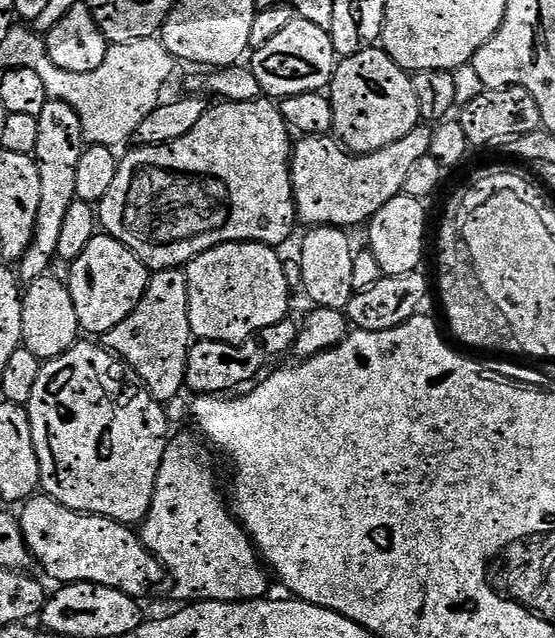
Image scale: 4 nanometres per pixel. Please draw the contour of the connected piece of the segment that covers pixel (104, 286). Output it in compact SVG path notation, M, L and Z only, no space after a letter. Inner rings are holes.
M107 232L97 233L86 244L86 252L71 263L70 270L72 275L66 278L66 285L78 312L80 329L87 333L89 330L92 334L111 335L112 329L134 312L148 291L150 270L144 259L137 256L129 243Z

